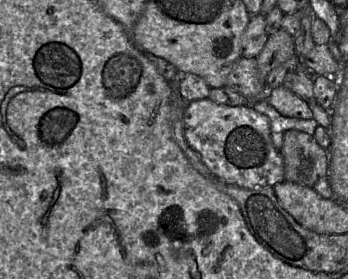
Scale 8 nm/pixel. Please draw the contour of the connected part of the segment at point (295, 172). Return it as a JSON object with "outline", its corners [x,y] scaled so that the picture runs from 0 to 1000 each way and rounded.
{"outline":[[[848,462],[822,470],[805,548],[819,649],[899,674],[911,649],[940,638],[943,538],[925,530],[897,484]]]}

